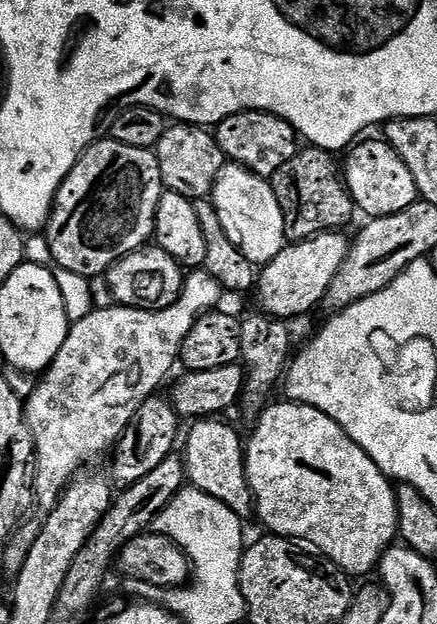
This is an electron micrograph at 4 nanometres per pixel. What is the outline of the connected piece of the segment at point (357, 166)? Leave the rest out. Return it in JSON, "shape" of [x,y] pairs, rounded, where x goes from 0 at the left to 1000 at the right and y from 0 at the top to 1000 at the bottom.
{"shape":[[[879,221],[842,223],[819,228],[796,244],[799,256],[787,256],[785,261],[785,292],[808,314],[815,330],[824,337],[828,332],[840,341],[838,346],[865,351],[931,335],[957,324],[959,311],[941,271],[931,271],[906,239]]]}

